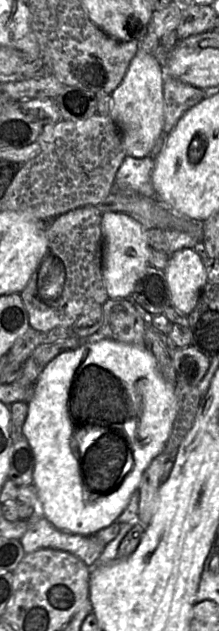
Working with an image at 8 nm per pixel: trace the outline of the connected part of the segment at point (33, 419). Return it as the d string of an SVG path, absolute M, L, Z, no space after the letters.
M111 339L83 342L79 347L56 356L39 375L34 385L34 394L27 404L28 413L23 432L34 454L33 486L38 494L38 509L55 528L84 536L92 535L113 523L128 506L132 495L139 492L142 476L152 460L163 453L177 415L175 386L162 377L155 356L146 347Z

